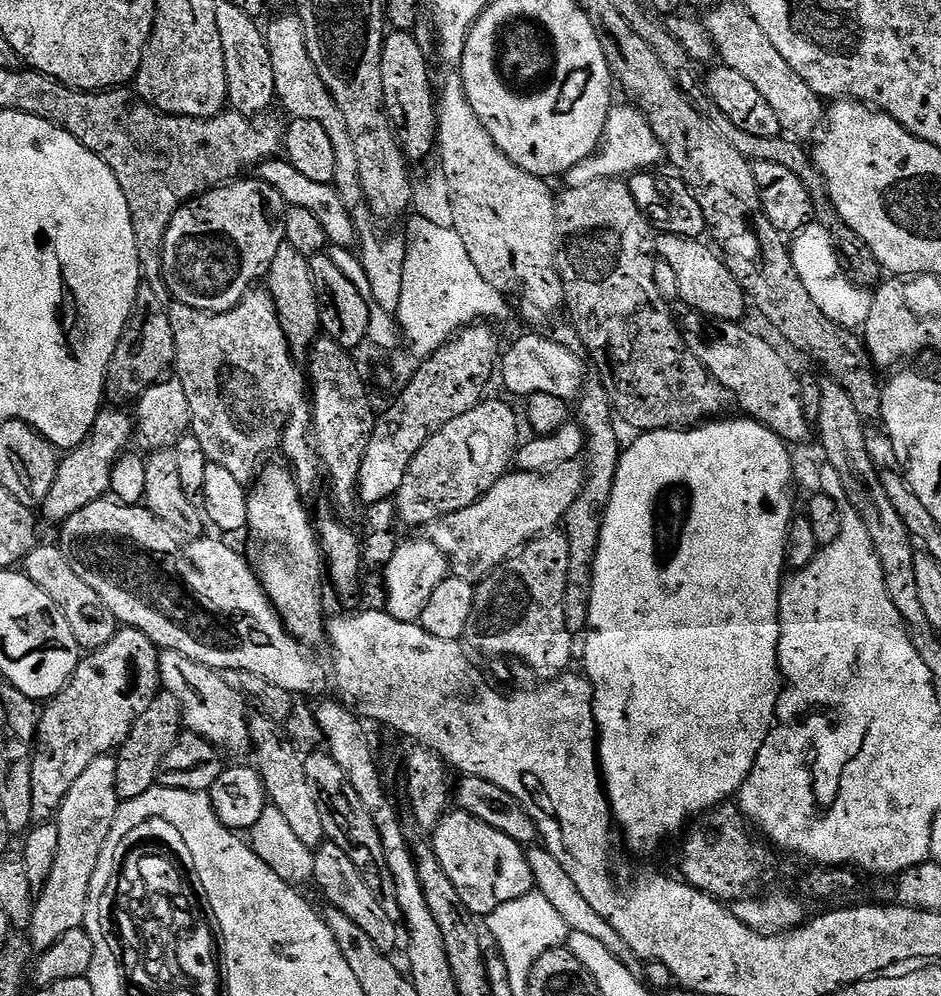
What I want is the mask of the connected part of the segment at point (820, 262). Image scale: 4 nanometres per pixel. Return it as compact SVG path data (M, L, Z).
M809 222L805 228L801 228L791 241L790 251L794 270L798 270L798 278L802 278L802 286L810 290L814 306L818 306L818 310L822 310L826 318L845 326L862 326L866 318L870 318L871 295L848 280L833 244L833 235L823 225Z

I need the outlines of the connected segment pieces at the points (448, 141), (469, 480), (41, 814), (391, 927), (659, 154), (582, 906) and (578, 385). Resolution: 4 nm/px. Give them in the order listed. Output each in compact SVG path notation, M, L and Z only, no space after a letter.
M456 74L446 77L440 86L438 84L435 151L438 156L440 152L439 171L443 172L446 178L446 186L450 186L450 202L452 203L452 214L454 216L451 228L457 232L459 238L462 238L462 243L466 246L466 251L470 254L470 259L474 262L475 269L478 270L485 282L505 298L511 297L511 292L516 292L517 298L532 312L556 312L559 308L561 311L565 307L565 302L564 287L560 281L560 275L556 272L556 196L554 192L548 189L549 181L547 179L535 176L518 166L514 166L514 162L510 162L506 158L506 154L502 154L502 150L498 150L498 146L494 146L494 140L490 138L490 134L486 134L482 122L478 122L478 116L474 114L474 108L470 106L470 102L466 98L464 84L461 82L459 75Z
M488 398L474 406L474 410L454 418L454 422L446 422L446 426L437 430L424 443L422 450L418 450L418 454L406 470L406 478L402 478L402 486L396 491L394 499L399 523L427 526L441 516L466 510L466 506L474 506L474 502L481 500L513 467L514 457L518 451L516 435L520 432L519 426L516 425L516 416L518 420L517 409L515 412L510 405Z
M121 627L106 646L81 659L68 685L40 713L32 754L32 814L37 821L55 817L70 786L94 758L115 753L126 742L134 722L146 714L161 688L160 652L142 630Z
M325 842L315 849L312 879L315 886L320 887L321 894L328 899L327 903L340 910L342 914L346 914L346 918L350 918L354 926L364 930L370 942L374 942L378 950L389 954L395 953L397 921L388 919L386 910L378 906L378 898L370 894L370 886L362 882L362 874L358 874L358 866L354 866L354 862L350 862L350 858L346 858L346 854L338 850L338 846Z
M616 106L608 113L604 127L604 138L600 142L599 150L590 158L578 162L578 166L574 166L569 172L564 173L562 180L567 187L586 186L586 182L594 182L601 177L624 178L629 174L655 169L657 167L655 164L659 160L665 159L664 148L650 130L650 126L643 114L640 113L639 108L627 107Z
M543 846L529 847L527 853L535 891L540 892L542 898L546 898L554 905L554 910L558 910L562 922L566 922L569 933L586 934L590 938L595 938L597 942L602 942L602 946L606 946L606 950L610 950L610 954L614 954L614 958L618 958L618 962L622 962L622 966L626 966L626 970L630 970L632 976L643 977L646 972L645 965L630 950L630 946L622 942L618 930L614 930L614 926L610 926L610 922L606 922L602 914L597 914L590 906L590 902L586 902L586 898L582 898L578 886L574 886L574 881L566 875L565 867L554 859L554 854L547 852Z
M524 336L512 344L512 349L503 353L498 364L498 380L504 383L508 392L527 398L536 394L546 394L554 398L572 402L581 395L585 387L584 368L577 353L564 348L554 338L544 336Z

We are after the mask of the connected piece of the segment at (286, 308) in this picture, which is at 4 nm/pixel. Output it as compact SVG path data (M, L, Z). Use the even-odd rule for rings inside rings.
M285 246L278 250L278 254L275 254L274 262L270 262L266 277L266 287L272 295L284 337L288 340L289 349L296 354L304 351L307 353L315 345L322 332L318 294L314 290L314 278L308 262L309 257L298 254L298 250Z

